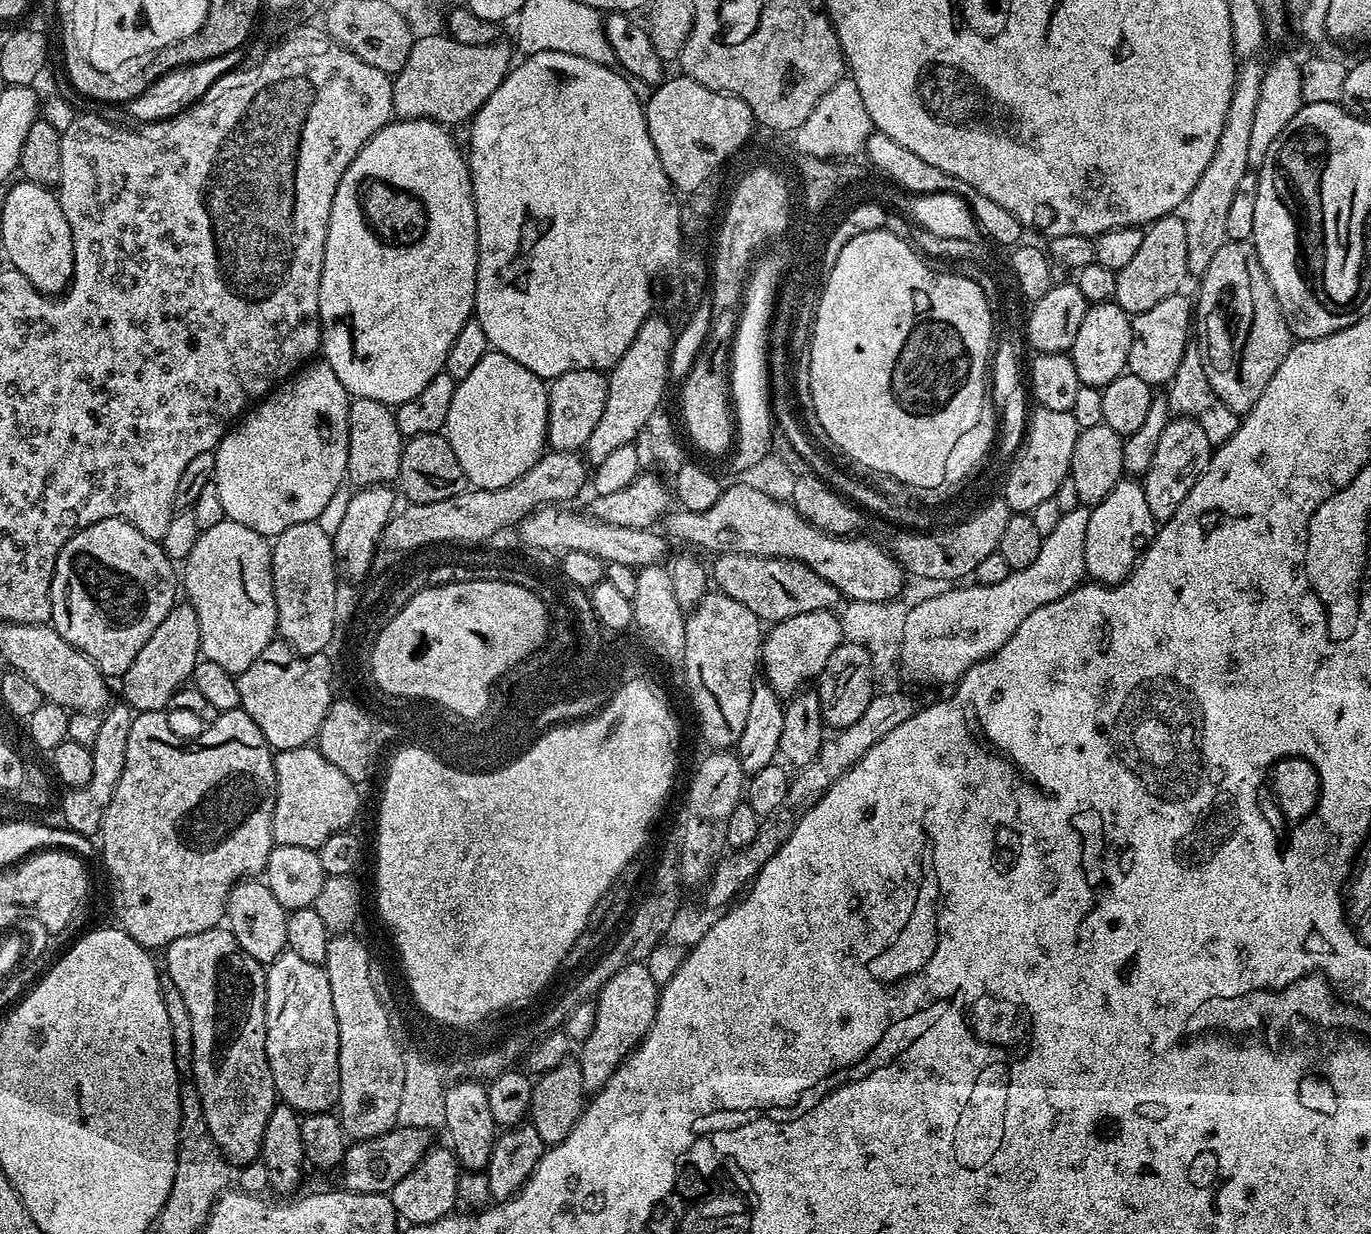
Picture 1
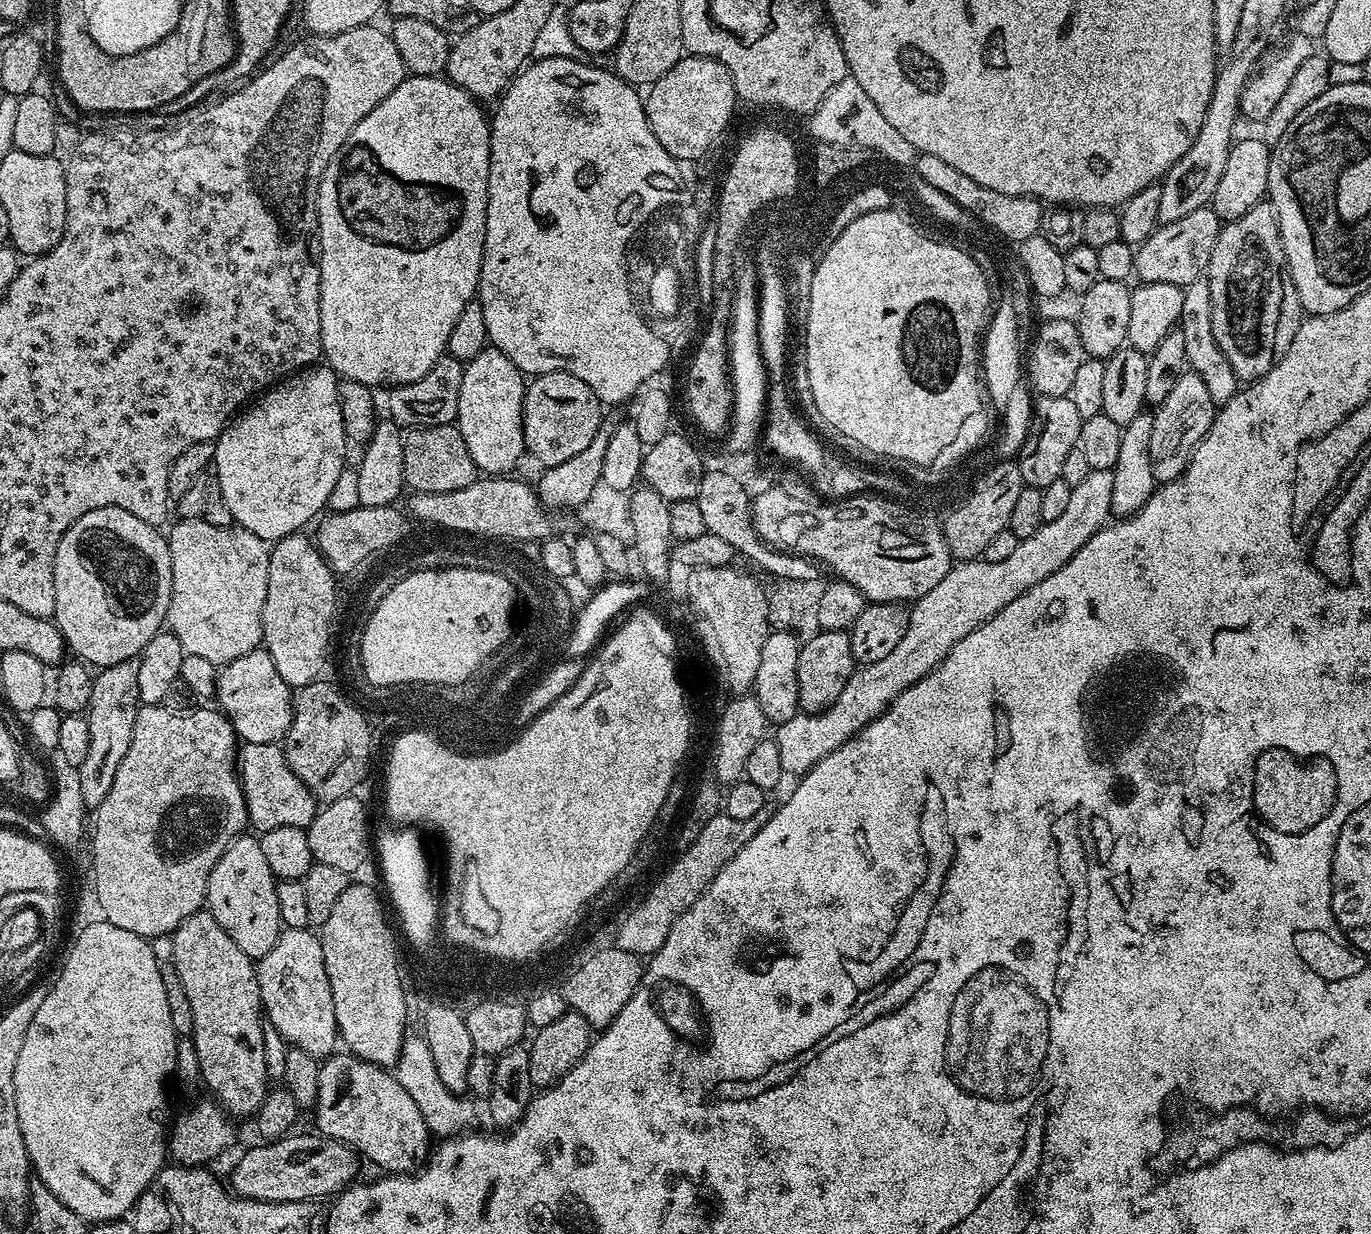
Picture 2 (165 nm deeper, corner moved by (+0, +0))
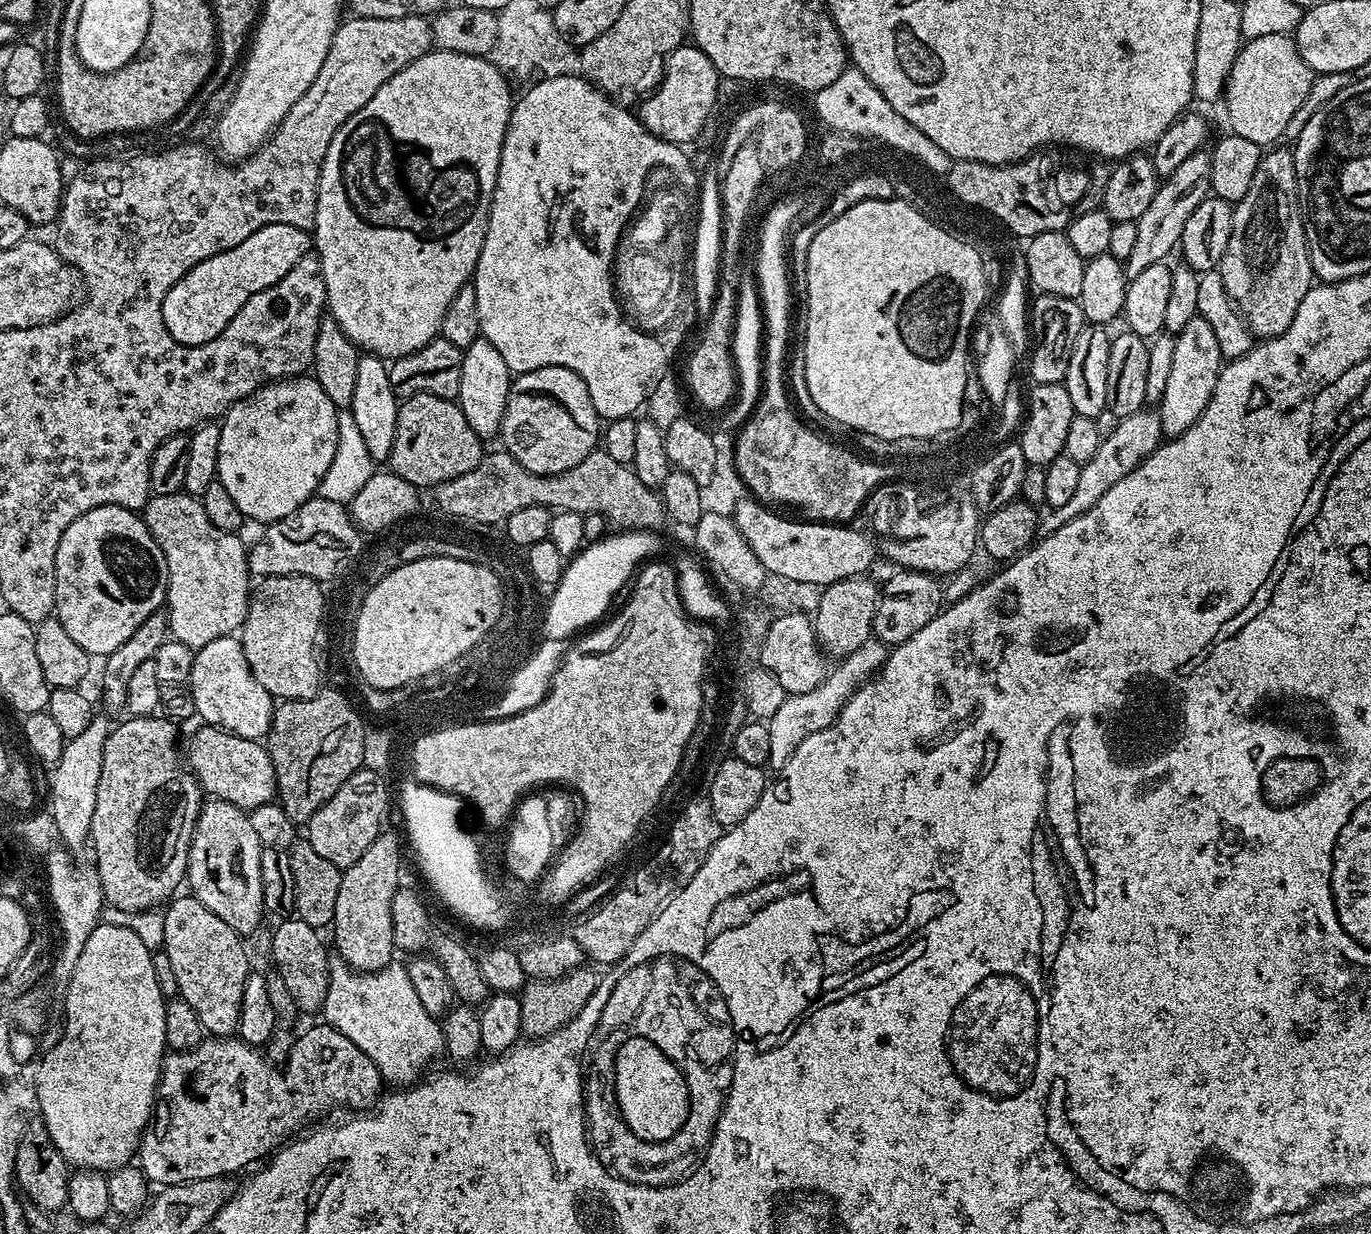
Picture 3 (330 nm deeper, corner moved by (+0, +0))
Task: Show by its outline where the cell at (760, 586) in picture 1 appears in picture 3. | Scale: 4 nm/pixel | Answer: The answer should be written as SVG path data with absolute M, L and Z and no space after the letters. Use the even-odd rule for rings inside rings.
M603 450L591 452L586 458L582 458L582 462L578 462L578 466L570 466L570 470L562 470L562 474L549 476L526 470L526 466L519 464L506 451L489 451L484 459L478 462L478 466L470 470L470 474L462 474L450 482L437 484L434 495L436 495L437 506L446 515L457 516L460 520L470 520L469 522L473 525L478 523L503 525L504 521L510 518L510 514L514 514L514 510L522 510L526 506L542 506L561 512L602 514L608 519L609 525L620 530L660 530L663 524L666 524L664 502L659 495L653 489L647 488L629 465L614 462L614 458L610 458L610 454L606 454Z

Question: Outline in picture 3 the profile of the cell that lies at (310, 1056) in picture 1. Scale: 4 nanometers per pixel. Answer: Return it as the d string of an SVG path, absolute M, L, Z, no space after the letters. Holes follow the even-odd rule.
M284 918L276 929L271 929L272 950L270 960L278 969L282 982L286 982L286 990L290 990L290 998L294 998L297 1009L316 1012L323 1006L326 998L330 955L324 949L324 940L319 931L311 928L299 918Z

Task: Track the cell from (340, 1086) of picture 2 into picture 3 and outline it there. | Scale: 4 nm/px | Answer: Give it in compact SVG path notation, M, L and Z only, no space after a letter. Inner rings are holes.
M318 1022L313 1028L308 1028L304 1033L297 1035L293 1042L293 1048L290 1050L289 1058L285 1061L283 1067L279 1068L271 1064L259 1047L247 1044L235 1035L231 1036L212 1036L205 1038L198 1046L194 1046L185 1052L169 1051L164 1057L164 1067L160 1069L160 1086L156 1098L156 1107L154 1115L144 1133L140 1138L140 1147L138 1149L138 1167L143 1172L144 1177L156 1186L167 1186L169 1184L185 1184L191 1180L205 1180L206 1178L218 1178L219 1176L231 1177L232 1172L240 1172L247 1164L255 1165L261 1158L270 1156L273 1150L285 1145L293 1139L301 1130L307 1129L313 1122L319 1118L323 1112L331 1110L335 1104L345 1104L348 1110L368 1110L381 1099L385 1091L386 1081L381 1076L378 1066L370 1060L349 1038L340 1034L325 1022Z

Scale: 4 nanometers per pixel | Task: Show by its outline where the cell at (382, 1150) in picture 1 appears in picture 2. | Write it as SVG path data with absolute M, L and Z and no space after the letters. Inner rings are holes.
M287 1134L272 1144L241 1151L240 1161L232 1168L231 1191L258 1202L316 1202L319 1196L335 1197L359 1177L356 1175L362 1165L361 1157L344 1141L329 1140L319 1134L294 1135Z

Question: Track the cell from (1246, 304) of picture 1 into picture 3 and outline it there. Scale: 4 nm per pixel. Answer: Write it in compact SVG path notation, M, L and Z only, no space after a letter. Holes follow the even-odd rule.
M1273 147L1261 155L1258 170L1254 170L1254 182L1250 182L1250 190L1246 190L1246 198L1233 207L1230 242L1226 242L1226 254L1222 254L1218 265L1222 282L1232 297L1232 303L1236 305L1236 311L1248 323L1253 337L1261 341L1282 334L1286 326L1294 322L1294 314L1298 314L1302 298L1306 298L1306 294L1314 287L1304 219L1300 213L1300 195L1296 189L1294 158L1287 147L1280 147Z

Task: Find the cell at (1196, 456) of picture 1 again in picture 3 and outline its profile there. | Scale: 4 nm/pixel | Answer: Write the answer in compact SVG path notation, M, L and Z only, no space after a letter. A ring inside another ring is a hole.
M1197 314L1194 318L1190 318L1190 322L1186 322L1186 326L1182 326L1182 330L1175 333L1174 337L1176 340L1174 360L1171 363L1170 374L1167 377L1165 393L1162 394L1158 403L1160 425L1164 431L1164 436L1168 438L1190 430L1194 426L1194 422L1198 422L1202 410L1206 410L1206 406L1214 394L1214 386L1218 382L1222 367L1222 357L1218 350L1218 338L1215 337L1214 330L1210 327L1210 322L1206 322L1204 316Z

